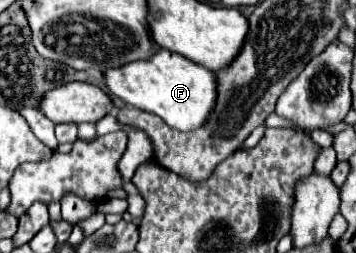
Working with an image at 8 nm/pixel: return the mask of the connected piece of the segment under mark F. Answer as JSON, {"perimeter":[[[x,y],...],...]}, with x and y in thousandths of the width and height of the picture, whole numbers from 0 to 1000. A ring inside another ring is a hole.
{"perimeter":[[[469,194],[435,209],[419,241],[374,241],[334,273],[295,281],[295,320],[317,375],[385,431],[447,455],[497,518],[553,518],[570,502],[593,439],[604,439],[604,391],[615,375],[598,281]]]}

